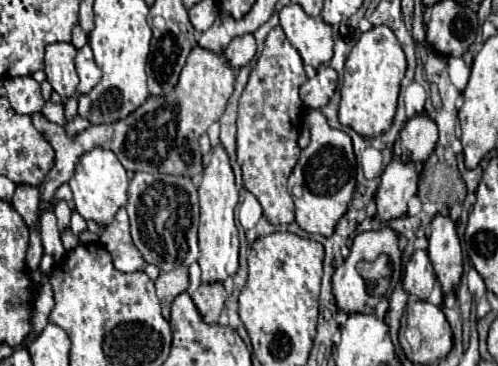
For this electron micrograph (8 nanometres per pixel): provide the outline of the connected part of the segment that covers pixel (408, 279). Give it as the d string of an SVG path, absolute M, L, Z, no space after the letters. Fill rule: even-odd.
M416 250L412 254L410 262L406 264L402 284L404 284L406 294L428 300L428 296L436 284L436 276L434 276L434 268L428 260L428 254L424 250Z

